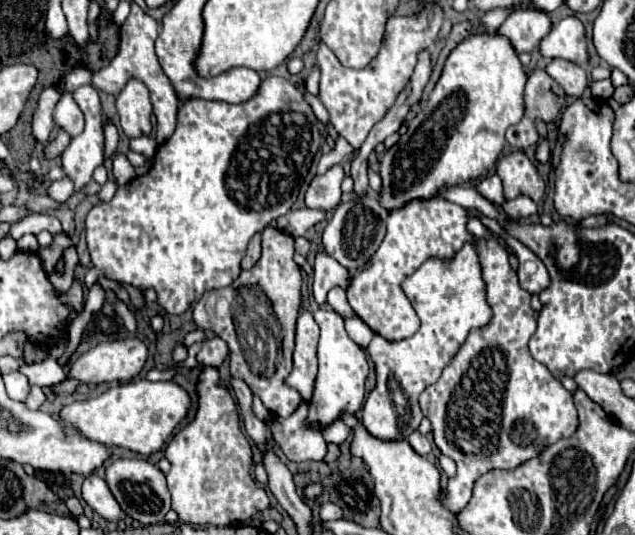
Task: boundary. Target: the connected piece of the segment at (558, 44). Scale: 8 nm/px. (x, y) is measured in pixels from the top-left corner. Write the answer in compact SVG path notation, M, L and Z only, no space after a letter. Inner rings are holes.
M566 17L556 23L550 33L538 45L540 55L548 59L568 59L572 63L584 65L588 61L586 29L578 17Z

